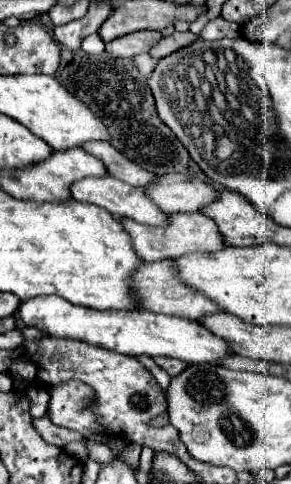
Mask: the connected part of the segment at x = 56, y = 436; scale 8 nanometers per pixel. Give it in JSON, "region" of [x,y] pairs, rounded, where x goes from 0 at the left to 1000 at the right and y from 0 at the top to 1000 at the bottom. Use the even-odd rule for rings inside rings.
{"region":[[[162,862],[113,866],[113,882],[127,886],[127,895],[134,895],[162,915],[196,919],[196,924],[223,924],[223,919],[244,915],[244,911],[285,911],[285,899],[278,899],[278,895],[251,895],[244,886],[196,882],[196,878],[182,878]]]}

